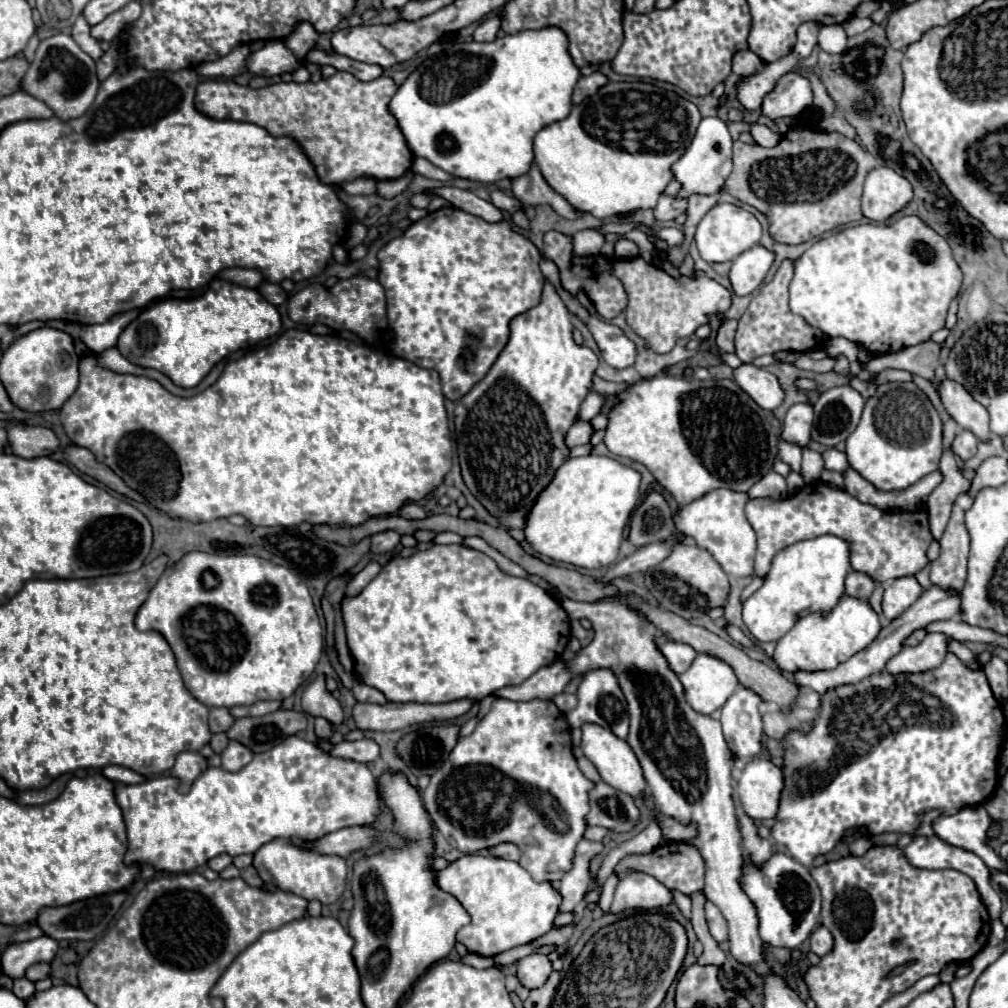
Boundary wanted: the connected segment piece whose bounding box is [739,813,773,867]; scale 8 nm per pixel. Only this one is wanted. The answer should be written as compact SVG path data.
M739 813L739 823L741 823L741 835L743 835L743 849L749 855L751 863L755 867L761 867L773 855L773 847L767 839L761 839L757 831L753 831L753 827L757 825L745 813Z

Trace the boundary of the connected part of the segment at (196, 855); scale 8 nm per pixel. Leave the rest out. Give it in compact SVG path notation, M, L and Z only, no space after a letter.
M295 735L275 745L265 753L257 753L249 765L231 773L221 767L205 769L191 785L189 793L179 793L173 777L155 777L139 785L117 785L117 803L123 809L127 825L127 855L125 863L151 863L159 871L185 873L205 865L213 855L255 853L261 845L273 839L309 841L331 831L369 825L377 819L377 791L367 765L333 757L315 743Z

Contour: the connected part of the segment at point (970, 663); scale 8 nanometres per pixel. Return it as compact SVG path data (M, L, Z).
M949 639L949 651L953 653L953 655L957 655L969 669L979 669L977 667L977 661L975 661L975 655L963 645L963 643L959 643L959 641L953 641L953 639Z

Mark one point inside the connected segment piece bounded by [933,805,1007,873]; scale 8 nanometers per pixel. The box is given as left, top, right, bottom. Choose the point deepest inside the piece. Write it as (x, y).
(968, 829)

